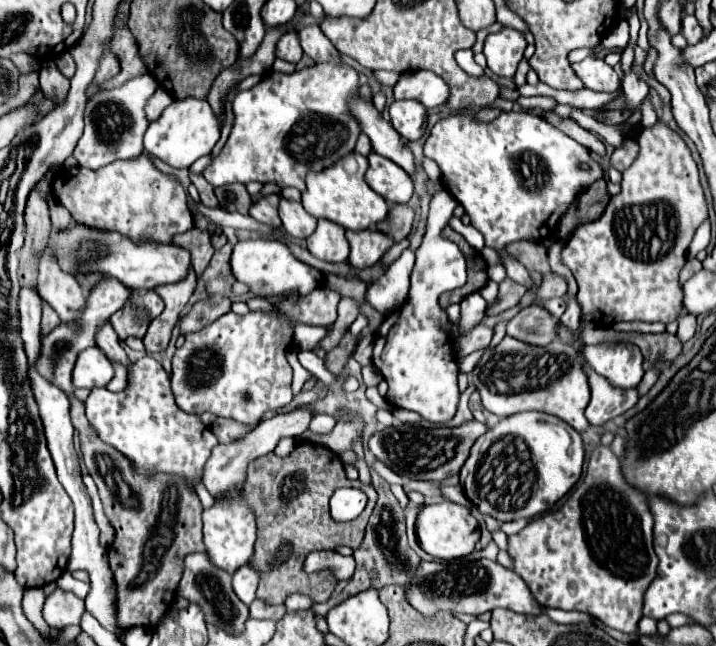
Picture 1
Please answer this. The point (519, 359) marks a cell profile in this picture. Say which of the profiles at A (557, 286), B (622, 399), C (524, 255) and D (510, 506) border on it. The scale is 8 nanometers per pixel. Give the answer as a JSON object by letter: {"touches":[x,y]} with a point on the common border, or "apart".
{"A":"apart","B":{"touches":[589,399]},"C":"apart","D":{"touches":[546,413]}}

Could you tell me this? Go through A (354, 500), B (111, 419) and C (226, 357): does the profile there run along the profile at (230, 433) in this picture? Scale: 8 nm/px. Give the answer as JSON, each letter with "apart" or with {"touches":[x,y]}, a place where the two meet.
{"A":"apart","B":{"touches":[214,434]},"C":{"touches":[236,420]}}

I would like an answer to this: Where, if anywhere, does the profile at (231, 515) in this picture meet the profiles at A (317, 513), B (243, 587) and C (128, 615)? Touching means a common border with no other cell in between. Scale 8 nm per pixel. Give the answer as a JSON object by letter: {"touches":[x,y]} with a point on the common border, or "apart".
{"A":{"touches":[255,524]},"B":{"touches":[239,568]},"C":{"touches":[202,531]}}

